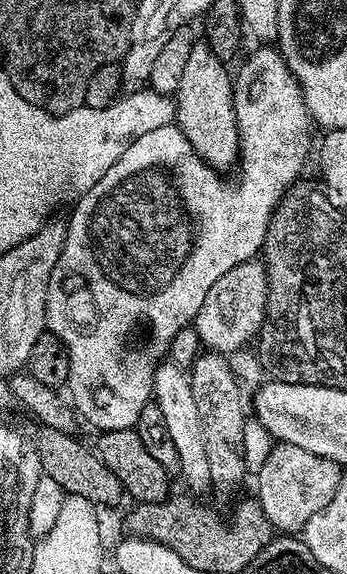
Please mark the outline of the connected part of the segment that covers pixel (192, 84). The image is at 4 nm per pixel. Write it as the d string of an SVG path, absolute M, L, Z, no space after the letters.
M196 41L189 61L185 63L185 73L181 84L173 95L175 103L174 125L193 144L197 156L220 172L234 167L240 161L239 121L235 115L235 87L232 75L227 75L228 67L215 55L215 49L206 41Z

